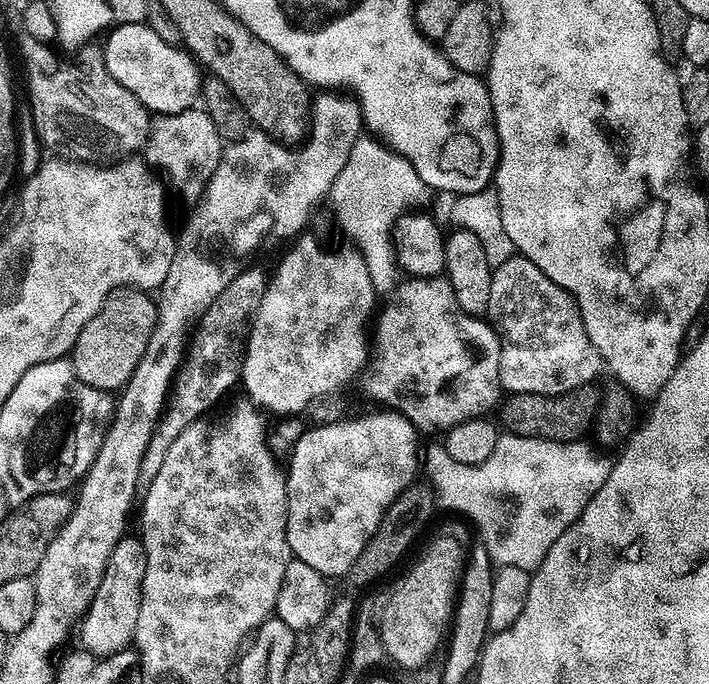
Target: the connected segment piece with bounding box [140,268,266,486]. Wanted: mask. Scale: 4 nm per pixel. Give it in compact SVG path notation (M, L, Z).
M248 268L231 277L229 285L222 294L214 299L213 305L194 328L179 372L171 384L163 416L157 422L153 437L146 446L146 454L142 457L140 484L147 486L154 482L158 470L162 470L162 462L166 462L166 454L174 443L174 438L190 426L190 422L201 419L232 387L237 387L242 376L244 350L250 331L253 316L256 315L263 299L266 287L266 275L260 268Z

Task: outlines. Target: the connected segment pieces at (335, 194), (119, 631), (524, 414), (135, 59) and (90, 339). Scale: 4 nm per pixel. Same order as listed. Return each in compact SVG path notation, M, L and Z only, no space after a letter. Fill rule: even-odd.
M361 134L353 144L353 148L346 158L346 164L341 173L334 179L330 193L332 200L332 212L340 223L345 234L349 236L351 243L366 264L366 270L370 274L370 282L378 294L391 293L398 283L397 253L394 247L394 229L400 217L409 210L420 210L424 207L430 196L430 190L422 178L418 178L418 170L410 166L406 158L402 158L391 148L387 148L379 140L368 134Z
M125 534L116 543L106 562L101 585L78 624L79 647L95 656L109 656L125 651L133 643L138 626L138 610L142 602L142 582L146 574L144 541L136 534Z
M595 387L575 388L566 394L543 396L542 394L505 395L499 405L498 424L505 433L526 438L546 438L554 442L566 443L568 440L580 440L589 435L596 423L596 410L599 407L598 392ZM504 427L504 428L503 428Z
M147 23L116 24L108 34L102 53L106 70L143 102L149 113L178 114L197 103L202 92L201 69L183 47L162 42Z
M115 288L98 314L94 314L94 318L82 326L82 334L78 334L74 342L70 359L78 378L82 378L86 386L100 388L109 394L123 389L146 351L155 318L156 300L147 291L139 288Z

